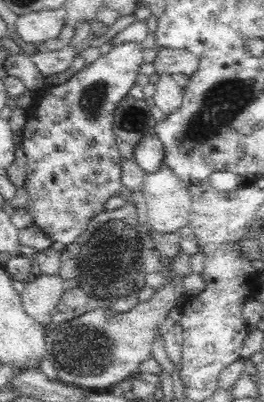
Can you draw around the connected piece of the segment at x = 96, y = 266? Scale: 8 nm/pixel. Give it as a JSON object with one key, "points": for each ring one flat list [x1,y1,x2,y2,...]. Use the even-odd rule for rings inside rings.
{"points":[[126,200,114,211,104,211,96,214,86,226,76,241,69,243,66,249,60,254,61,266,59,276,63,279,64,293,61,303,56,306,56,312,48,326,44,327,47,334,50,334,58,326,66,321,72,321,84,313,90,313,94,309,105,309,118,313,128,313,134,306,140,303,139,291,145,287,145,277,153,273,166,273,173,271,173,260,163,256,156,248,154,240,148,230,138,221,140,211,134,202]]}

